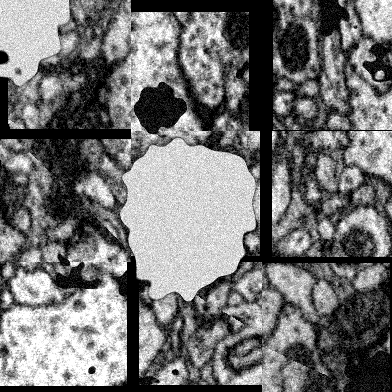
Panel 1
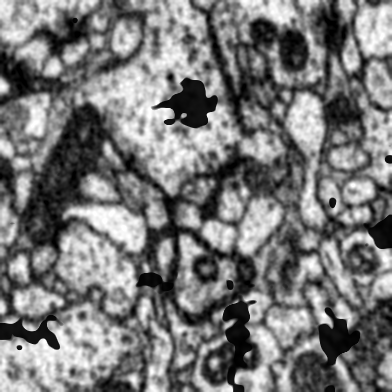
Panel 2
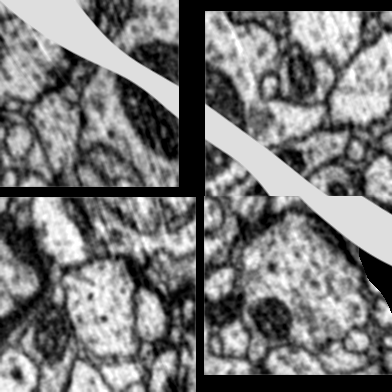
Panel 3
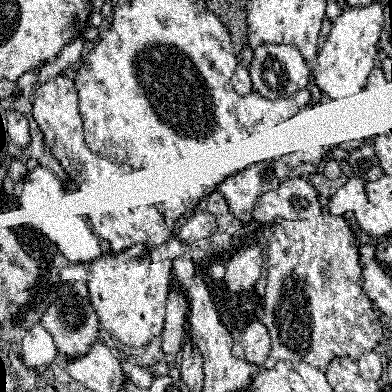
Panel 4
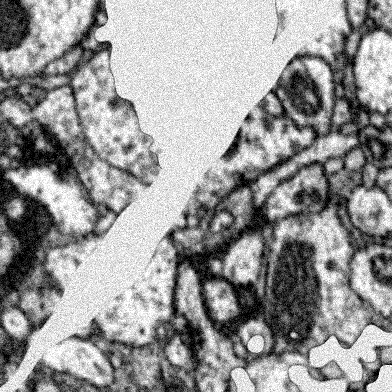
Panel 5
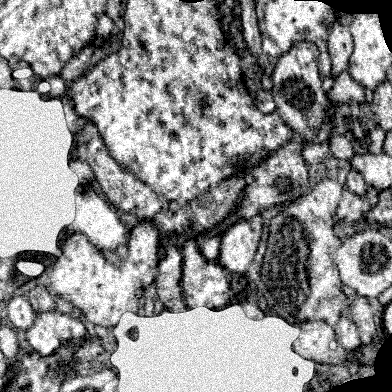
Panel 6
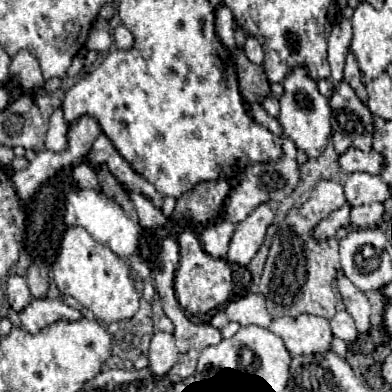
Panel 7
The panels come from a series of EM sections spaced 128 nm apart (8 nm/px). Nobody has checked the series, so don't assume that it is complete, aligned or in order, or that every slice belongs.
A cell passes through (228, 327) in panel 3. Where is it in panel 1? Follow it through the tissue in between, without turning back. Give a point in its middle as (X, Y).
(251, 284)

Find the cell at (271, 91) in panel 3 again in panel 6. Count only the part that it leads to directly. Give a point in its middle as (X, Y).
(264, 100)

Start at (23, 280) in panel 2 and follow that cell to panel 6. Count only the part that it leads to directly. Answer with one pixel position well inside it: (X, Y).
(20, 313)

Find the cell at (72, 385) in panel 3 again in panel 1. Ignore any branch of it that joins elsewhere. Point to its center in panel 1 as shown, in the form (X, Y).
(36, 288)

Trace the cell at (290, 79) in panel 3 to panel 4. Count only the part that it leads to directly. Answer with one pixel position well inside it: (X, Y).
(289, 75)

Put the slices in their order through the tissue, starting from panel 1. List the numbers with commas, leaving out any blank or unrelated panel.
1, 2, 7, 6, 5, 4, 3

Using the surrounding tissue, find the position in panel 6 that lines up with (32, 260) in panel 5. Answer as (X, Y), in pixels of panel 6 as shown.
(49, 274)

